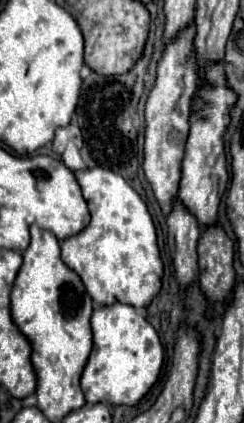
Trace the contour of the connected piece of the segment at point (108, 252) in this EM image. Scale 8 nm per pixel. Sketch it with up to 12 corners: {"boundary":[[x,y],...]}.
{"boundary":[[73,174],[91,220],[61,242],[87,294],[145,308],[163,276],[155,226],[121,174]]}

